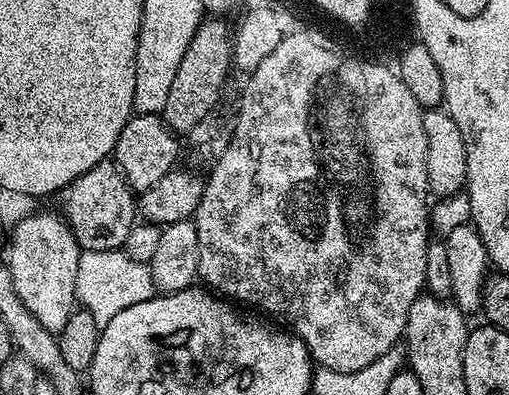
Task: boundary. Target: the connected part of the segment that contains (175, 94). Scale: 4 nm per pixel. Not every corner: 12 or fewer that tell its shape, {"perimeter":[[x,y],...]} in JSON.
{"perimeter":[[203,19],[176,70],[163,122],[189,134],[219,107],[232,28]]}

